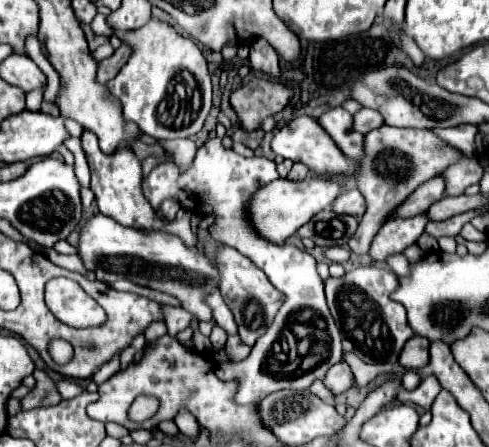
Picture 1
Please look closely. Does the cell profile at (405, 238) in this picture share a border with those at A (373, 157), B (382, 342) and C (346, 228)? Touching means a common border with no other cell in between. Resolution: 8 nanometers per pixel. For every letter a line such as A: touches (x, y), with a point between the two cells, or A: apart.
A: touches (373, 237)
B: touches (377, 263)
C: apart

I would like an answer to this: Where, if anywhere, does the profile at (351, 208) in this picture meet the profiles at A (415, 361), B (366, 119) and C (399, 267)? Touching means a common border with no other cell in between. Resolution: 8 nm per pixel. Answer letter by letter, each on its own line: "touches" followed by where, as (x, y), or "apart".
A: apart
B: apart
C: apart

